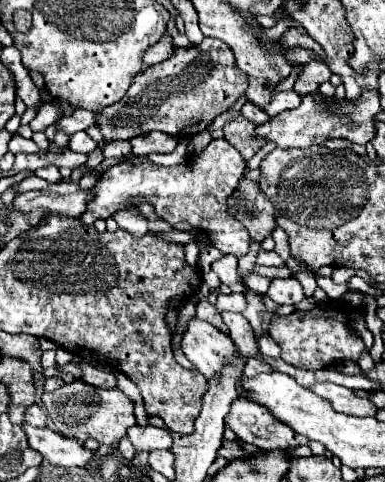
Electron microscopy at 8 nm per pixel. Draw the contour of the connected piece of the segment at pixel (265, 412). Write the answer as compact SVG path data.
M235 399L229 415L225 417L225 425L231 427L241 441L253 443L263 451L295 449L309 443L307 437L295 433L289 425L281 423L267 407L255 401Z

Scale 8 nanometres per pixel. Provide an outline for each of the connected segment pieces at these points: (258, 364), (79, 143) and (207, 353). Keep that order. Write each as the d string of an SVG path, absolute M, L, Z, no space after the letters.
M253 357L253 359L247 359L245 363L245 377L255 377L259 373L267 373L271 371L271 367L263 361L259 361L259 357Z
M79 131L79 133L75 133L75 135L69 137L69 149L71 149L71 151L91 153L95 147L97 147L97 143L95 143L85 131Z
M197 317L189 321L181 349L205 379L219 377L227 359L237 353L237 347L229 335L221 333L213 325L207 325L205 321L199 321Z

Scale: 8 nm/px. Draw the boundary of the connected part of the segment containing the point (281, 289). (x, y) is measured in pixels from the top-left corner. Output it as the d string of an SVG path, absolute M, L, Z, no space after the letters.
M295 277L289 279L271 279L267 297L279 305L295 305L305 299L301 283Z

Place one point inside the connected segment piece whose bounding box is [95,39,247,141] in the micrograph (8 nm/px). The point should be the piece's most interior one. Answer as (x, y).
(181, 96)

